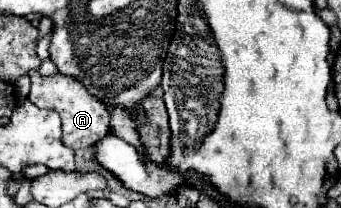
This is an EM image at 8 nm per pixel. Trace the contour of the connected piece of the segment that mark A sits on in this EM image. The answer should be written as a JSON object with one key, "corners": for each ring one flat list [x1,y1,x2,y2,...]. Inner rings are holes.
{"corners":[[30,71,30,95,28,99,40,107,40,109,54,109,58,111,60,119,62,119,62,141,72,147,90,147,94,145,94,141,100,141,102,137,106,137,110,133,110,113,106,109,104,103,96,101,86,89,84,85,80,85,80,81,66,77,66,75,54,75,54,77,42,77,38,71]]}

